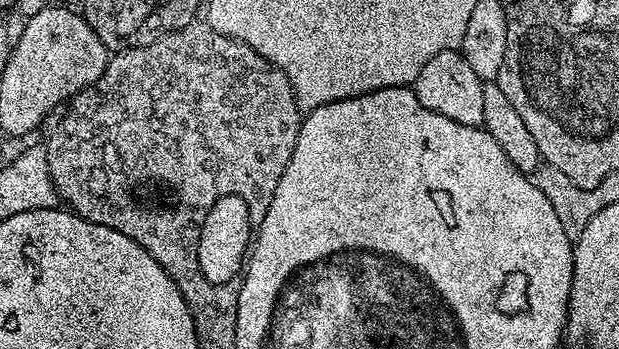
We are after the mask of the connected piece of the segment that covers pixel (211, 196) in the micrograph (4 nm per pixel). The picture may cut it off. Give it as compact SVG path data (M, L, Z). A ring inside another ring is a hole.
M194 22L169 32L153 40L150 44L144 44L142 48L127 48L118 51L109 61L109 65L103 70L103 74L89 88L78 92L72 97L68 105L69 113L61 120L61 125L49 136L47 143L47 155L49 158L49 173L53 184L57 188L57 195L61 197L65 193L65 176L113 176L113 160L142 160L145 186L162 184L165 188L173 191L177 199L177 205L170 212L150 212L149 210L138 211L141 217L141 232L137 236L145 237L139 246L149 244L149 250L153 248L151 258L159 262L159 266L165 264L163 270L174 279L177 276L177 268L189 268L189 292L181 292L184 300L189 296L205 296L205 283L207 278L199 271L197 261L197 247L199 246L199 230L203 226L203 218L215 206L215 202L224 196L238 196L247 202L249 216L255 222L259 222L267 214L267 206L271 206L271 198L275 194L275 186L279 186L279 178L283 178L283 170L287 170L287 162L291 162L291 153L297 141L297 135L301 129L303 119L302 109L297 106L297 99L293 93L291 82L282 68L277 68L267 58L263 58L251 46L247 46L241 40L235 40L232 36L224 36L216 32L208 22ZM213 120L229 120L229 128L221 128L217 136L225 136L225 140L217 140L213 136ZM197 180L205 184L205 188L197 188Z

